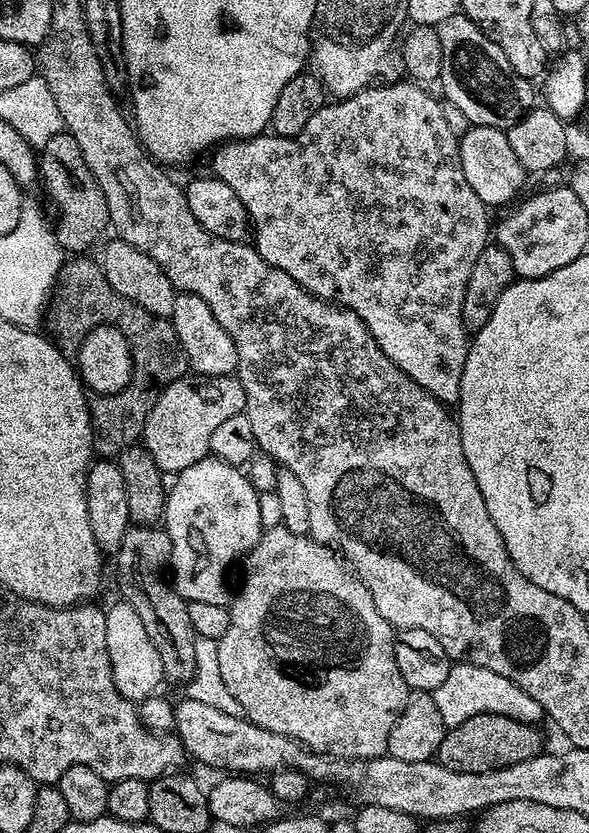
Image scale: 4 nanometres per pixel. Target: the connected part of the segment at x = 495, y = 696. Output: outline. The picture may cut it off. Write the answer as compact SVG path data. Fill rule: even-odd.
M453 663L450 674L446 674L446 682L434 689L432 697L442 713L445 729L466 722L466 718L474 718L474 714L500 714L534 725L539 725L545 719L542 706L538 706L538 702L534 702L534 698L530 698L522 686L510 682L510 678L502 678L502 674L494 674L494 670L473 664Z

